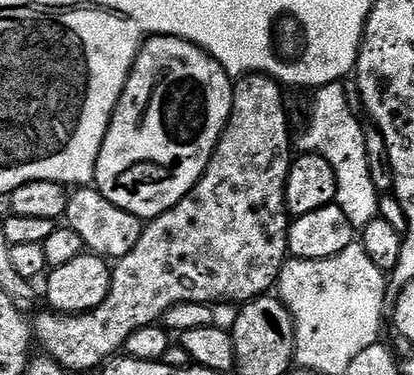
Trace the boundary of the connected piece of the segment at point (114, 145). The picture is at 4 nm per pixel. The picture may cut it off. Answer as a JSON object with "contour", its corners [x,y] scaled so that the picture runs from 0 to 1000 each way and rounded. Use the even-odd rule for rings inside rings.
{"contour":[[[367,99],[345,117],[324,160],[314,208],[266,320],[251,381],[227,448],[225,491],[237,512],[336,584],[370,584],[425,552],[493,467],[527,389],[536,344],[560,296],[565,227],[553,195],[514,163],[481,120],[432,99]]]}

